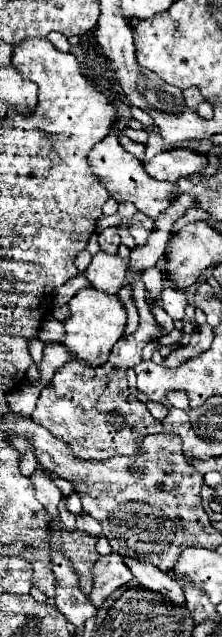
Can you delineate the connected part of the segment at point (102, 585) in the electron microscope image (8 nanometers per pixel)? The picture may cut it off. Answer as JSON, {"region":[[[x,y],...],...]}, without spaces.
{"region":[[[112,552],[112,554],[100,556],[98,562],[94,562],[92,578],[94,578],[94,588],[90,592],[90,600],[94,606],[100,606],[116,588],[128,584],[134,576],[130,568],[126,568],[124,558]]]}

